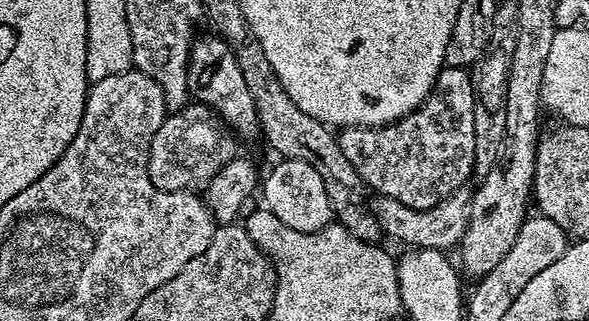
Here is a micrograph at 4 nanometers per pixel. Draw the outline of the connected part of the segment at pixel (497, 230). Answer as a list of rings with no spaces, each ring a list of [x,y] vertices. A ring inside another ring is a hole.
[[[526,82],[526,86],[509,86],[509,113],[506,116],[506,132],[504,132],[504,142],[502,148],[496,155],[496,161],[491,170],[480,182],[478,190],[471,195],[469,228],[465,230],[458,245],[460,252],[460,262],[458,264],[461,273],[471,280],[479,280],[488,275],[494,266],[498,265],[506,253],[511,250],[515,243],[523,223],[527,217],[527,204],[533,191],[535,174],[535,152],[540,141],[538,134],[538,124],[540,122],[540,112],[542,113],[541,95],[534,91],[534,82]]]

